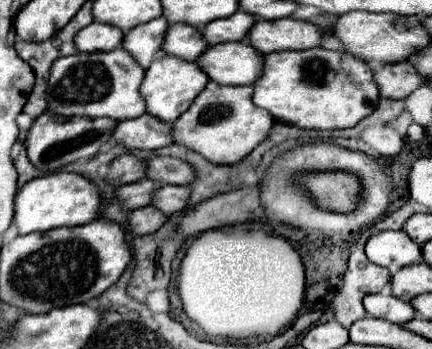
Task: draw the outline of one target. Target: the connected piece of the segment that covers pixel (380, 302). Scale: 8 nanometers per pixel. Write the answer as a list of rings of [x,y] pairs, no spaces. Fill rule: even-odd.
[[[381,292],[379,294],[369,294],[369,296],[365,296],[363,306],[365,306],[369,316],[385,318],[385,320],[395,322],[395,324],[405,324],[405,322],[415,318],[411,302],[397,300],[391,294],[381,294]]]

